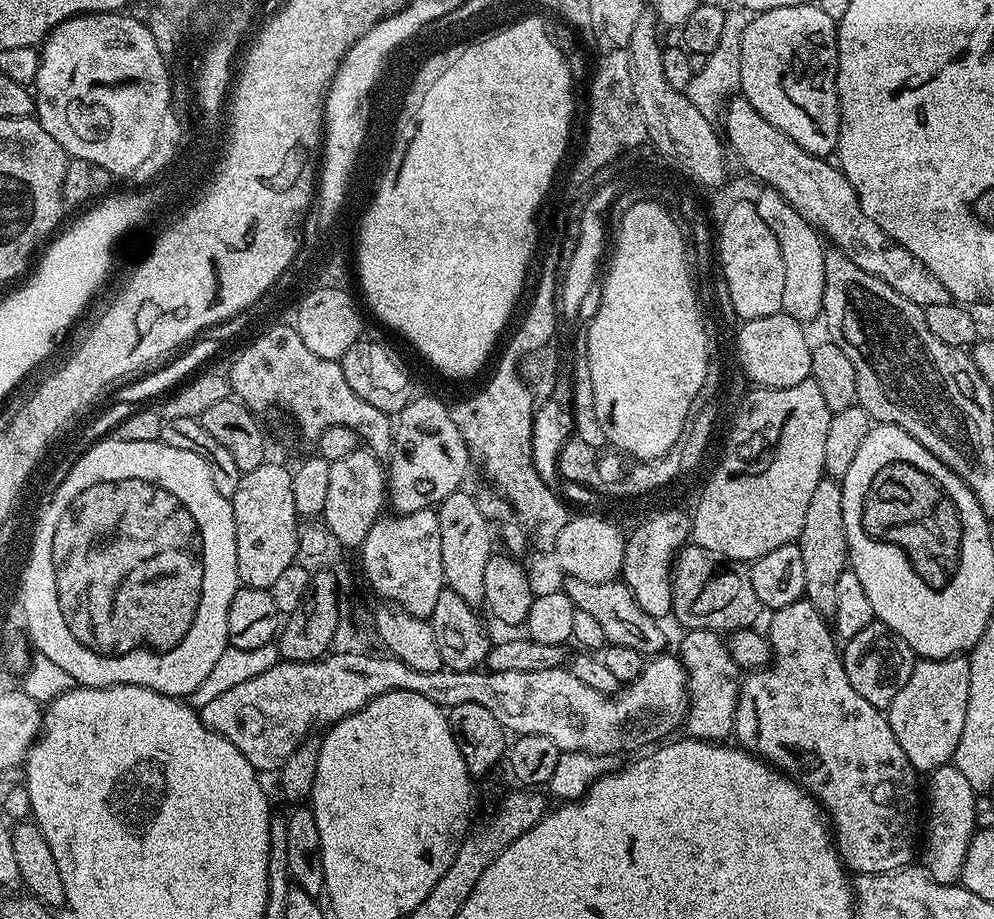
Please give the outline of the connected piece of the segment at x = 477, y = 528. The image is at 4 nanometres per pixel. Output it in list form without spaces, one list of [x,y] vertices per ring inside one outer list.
[[[465,490],[451,492],[441,504],[438,505],[436,517],[440,523],[442,534],[442,570],[444,582],[447,587],[454,590],[466,602],[473,606],[484,604],[486,594],[486,562],[494,554],[494,528],[488,525],[480,504]]]

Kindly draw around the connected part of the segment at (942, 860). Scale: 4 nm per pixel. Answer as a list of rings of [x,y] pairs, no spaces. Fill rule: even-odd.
[[[949,762],[941,768],[927,773],[928,796],[926,792],[926,827],[922,832],[922,867],[929,878],[939,884],[955,884],[960,880],[960,871],[968,857],[968,847],[973,832],[977,831],[974,810],[977,793],[966,782],[955,764]]]

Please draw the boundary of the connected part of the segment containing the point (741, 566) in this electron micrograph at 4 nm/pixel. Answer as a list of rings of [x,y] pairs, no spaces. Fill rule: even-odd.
[[[694,542],[680,549],[672,570],[672,610],[671,615],[681,624],[681,629],[705,628],[711,632],[727,634],[739,628],[750,628],[757,623],[762,606],[754,585],[750,583],[749,565],[739,560],[725,560],[723,556],[700,548]]]

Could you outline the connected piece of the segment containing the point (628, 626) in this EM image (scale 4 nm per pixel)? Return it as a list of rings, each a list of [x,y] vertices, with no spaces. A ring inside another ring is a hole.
[[[617,578],[606,582],[582,582],[565,579],[562,590],[574,602],[578,611],[586,611],[602,626],[608,644],[630,646],[630,650],[638,650],[646,658],[663,653],[664,632],[660,629],[661,621],[657,617],[646,614],[642,606],[634,598],[623,579]]]

